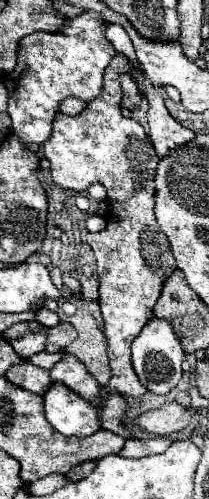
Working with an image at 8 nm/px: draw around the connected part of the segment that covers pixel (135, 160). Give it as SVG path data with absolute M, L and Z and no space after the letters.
M116 55L106 71L104 71L104 91L100 93L100 99L88 103L88 107L76 115L58 115L54 123L52 137L42 145L44 157L50 161L50 173L52 181L62 187L62 189L72 189L78 193L85 192L89 186L95 182L101 183L108 189L108 213L106 213L106 229L102 233L90 233L90 247L94 251L96 263L98 263L98 305L104 317L104 335L108 341L108 357L110 357L110 367L112 367L112 379L110 383L102 389L102 395L108 393L120 393L132 399L142 399L146 395L144 385L136 379L136 373L130 363L130 345L136 339L136 335L142 331L144 323L152 319L152 307L156 305L162 283L164 279L176 269L172 249L168 243L168 237L162 233L160 225L156 223L154 217L154 173L158 167L158 155L144 133L144 127L136 123L134 119L126 119L122 115L122 87L120 87L120 75L130 73L130 61L124 55Z

